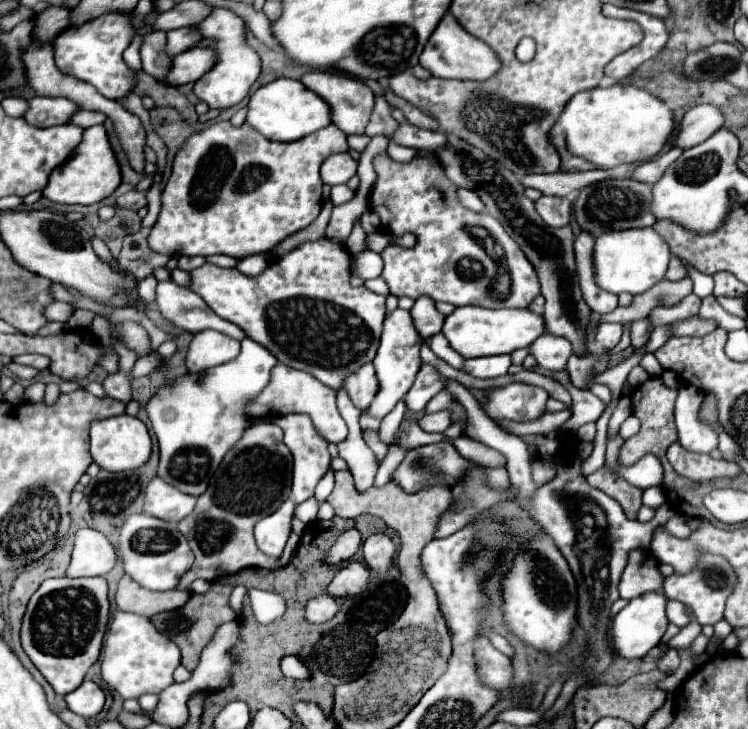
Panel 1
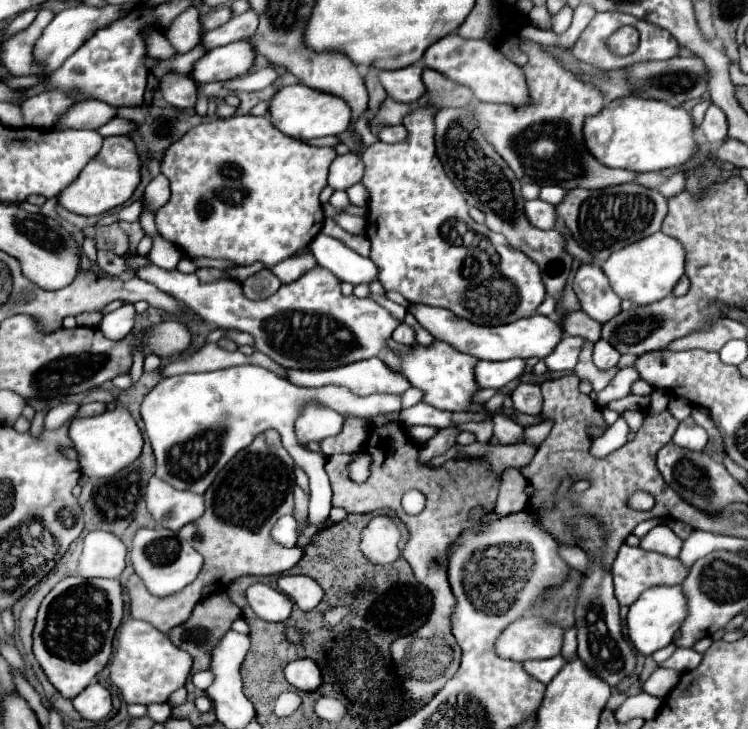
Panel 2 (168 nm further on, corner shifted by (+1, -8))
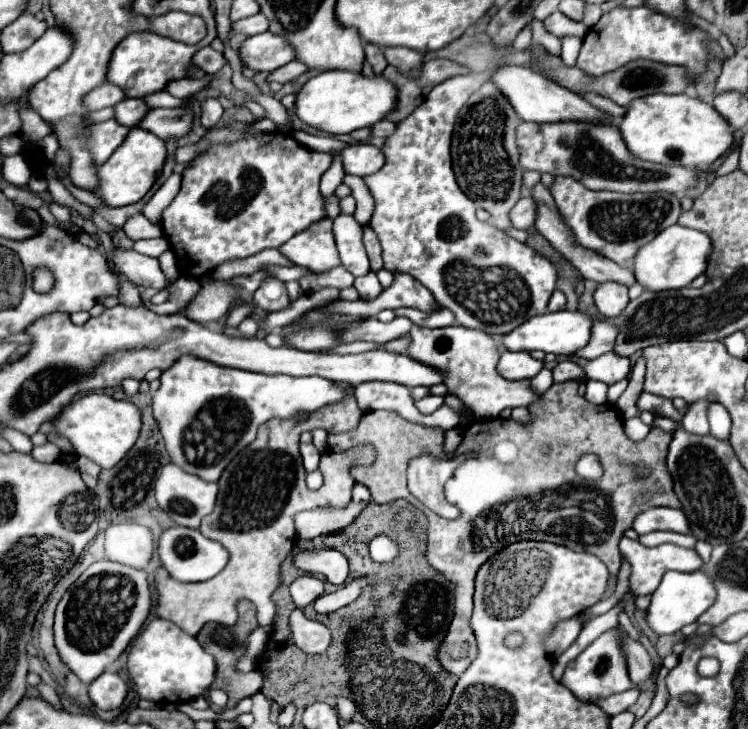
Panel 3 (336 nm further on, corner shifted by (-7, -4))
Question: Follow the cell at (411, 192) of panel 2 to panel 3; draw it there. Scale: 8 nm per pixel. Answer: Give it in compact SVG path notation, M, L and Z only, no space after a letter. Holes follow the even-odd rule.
M494 68L484 72L472 72L468 76L456 76L448 82L436 86L424 104L420 104L406 120L402 120L396 132L384 142L382 154L386 158L384 166L366 176L364 182L370 188L370 194L376 202L370 226L378 234L382 246L384 266L392 274L408 274L416 278L422 286L426 286L436 302L448 308L460 326L484 330L490 336L506 334L530 320L532 316L544 314L546 304L556 290L556 268L542 254L534 252L526 242L518 242L512 236L504 234L496 226L488 222L480 222L476 218L476 204L460 190L456 184L456 176L452 172L450 162L450 136L454 128L454 120L458 110L466 104L474 90L482 86L482 82L490 80ZM450 220L458 220L464 228L464 234L458 238L450 236Z

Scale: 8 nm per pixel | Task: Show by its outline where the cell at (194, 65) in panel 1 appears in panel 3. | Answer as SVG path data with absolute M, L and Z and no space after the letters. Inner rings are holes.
M262 32L262 34L246 38L238 50L238 56L242 66L254 72L272 72L284 66L282 62L286 64L292 62L294 60L292 52L294 52L292 46L286 44L280 36Z

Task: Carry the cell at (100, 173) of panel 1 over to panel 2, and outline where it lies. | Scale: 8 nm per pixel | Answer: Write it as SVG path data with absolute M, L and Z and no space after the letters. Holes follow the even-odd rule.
M108 136L104 140L104 146L100 154L80 172L80 178L64 190L64 194L58 196L58 202L68 208L70 212L82 214L82 216L98 216L104 214L116 206L122 206L134 190L140 184L140 156L136 150L136 144L128 136Z

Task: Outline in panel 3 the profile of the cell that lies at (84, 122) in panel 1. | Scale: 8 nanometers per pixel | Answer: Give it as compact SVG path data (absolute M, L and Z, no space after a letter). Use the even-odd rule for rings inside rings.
M184 108L170 110L150 110L140 122L138 128L156 134L158 138L180 138L192 128L192 112Z

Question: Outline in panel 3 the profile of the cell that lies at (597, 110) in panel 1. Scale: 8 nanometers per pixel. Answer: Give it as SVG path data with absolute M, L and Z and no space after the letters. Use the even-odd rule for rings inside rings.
M650 94L648 100L636 98L618 128L632 156L656 164L702 168L710 166L732 148L732 130L726 120L710 104L688 94Z

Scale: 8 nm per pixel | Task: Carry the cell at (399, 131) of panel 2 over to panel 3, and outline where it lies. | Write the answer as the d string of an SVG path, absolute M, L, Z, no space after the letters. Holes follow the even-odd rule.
M382 120L378 124L374 124L374 136L378 138L388 138L396 132L396 124L394 122L388 122L388 120Z

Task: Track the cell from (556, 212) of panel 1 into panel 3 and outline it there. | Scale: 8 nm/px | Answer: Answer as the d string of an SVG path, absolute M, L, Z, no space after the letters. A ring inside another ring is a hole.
M530 196L520 198L520 202L510 210L510 220L518 230L532 228L536 220L536 202L532 202Z

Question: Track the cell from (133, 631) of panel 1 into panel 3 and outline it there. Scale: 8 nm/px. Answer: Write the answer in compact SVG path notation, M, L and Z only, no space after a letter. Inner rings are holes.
M162 618L148 620L138 632L138 636L130 642L126 668L140 698L148 700L150 696L166 696L166 700L152 700L158 704L178 704L188 702L194 696L200 696L204 690L210 688L216 674L214 658L204 652L198 640L182 632L176 624Z

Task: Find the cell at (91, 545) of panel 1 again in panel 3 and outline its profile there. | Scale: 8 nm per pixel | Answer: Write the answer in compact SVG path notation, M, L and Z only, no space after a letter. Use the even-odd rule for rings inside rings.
M124 522L112 524L104 530L104 550L106 560L120 562L132 568L146 568L152 558L154 542L148 528Z

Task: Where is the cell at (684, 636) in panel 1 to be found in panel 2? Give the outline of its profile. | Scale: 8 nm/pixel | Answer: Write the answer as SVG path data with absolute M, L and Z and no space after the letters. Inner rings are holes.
M676 648L676 652L668 660L660 662L658 666L660 668L672 668L676 672L688 672L688 670L694 670L700 664L700 660L702 660L702 654L698 654L696 650Z

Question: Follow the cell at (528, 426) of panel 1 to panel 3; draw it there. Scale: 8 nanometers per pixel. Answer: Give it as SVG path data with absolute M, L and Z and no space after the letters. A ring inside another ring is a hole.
M428 396L428 398L418 400L418 402L416 402L416 408L418 408L422 414L432 414L432 412L436 412L442 404L444 404L444 398L442 398L442 396Z

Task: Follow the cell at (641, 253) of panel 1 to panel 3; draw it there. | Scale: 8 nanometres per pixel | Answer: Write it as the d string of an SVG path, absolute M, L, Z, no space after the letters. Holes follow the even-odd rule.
M670 226L666 230L662 230L652 242L644 244L634 258L634 278L636 282L650 290L650 292L664 292L664 290L678 290L688 286L696 276L704 274L706 270L706 262L708 262L708 254L712 250L710 238L704 232L692 230L692 228L684 228L684 226Z

